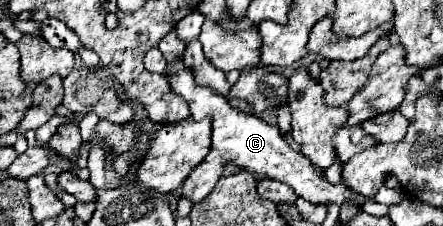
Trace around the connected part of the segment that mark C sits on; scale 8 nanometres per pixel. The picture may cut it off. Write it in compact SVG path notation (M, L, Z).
M184 59L172 61L166 65L164 75L170 79L174 93L182 95L190 107L190 117L192 119L204 119L204 115L214 117L214 129L212 129L212 157L222 157L222 159L230 159L234 165L238 165L240 169L246 169L250 173L258 173L260 177L272 177L278 181L288 183L298 197L310 201L310 203L320 203L320 205L344 205L344 203L354 203L358 207L364 205L364 197L354 193L352 189L348 189L344 183L340 185L332 185L322 173L318 173L314 169L314 165L310 163L308 157L304 157L302 153L294 151L288 141L280 135L280 129L276 125L268 125L266 121L262 123L258 117L242 113L238 109L232 109L228 99L222 97L220 93L216 93L210 87L198 85L194 79L194 69L188 67L184 63Z

